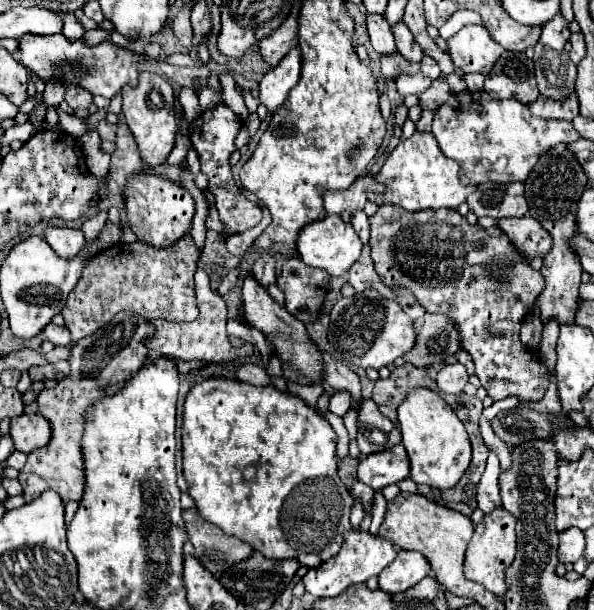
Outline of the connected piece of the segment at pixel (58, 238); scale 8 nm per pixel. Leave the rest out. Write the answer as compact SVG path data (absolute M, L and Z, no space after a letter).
M48 228L46 242L60 258L74 260L84 248L84 234L80 230L70 230L70 228Z

